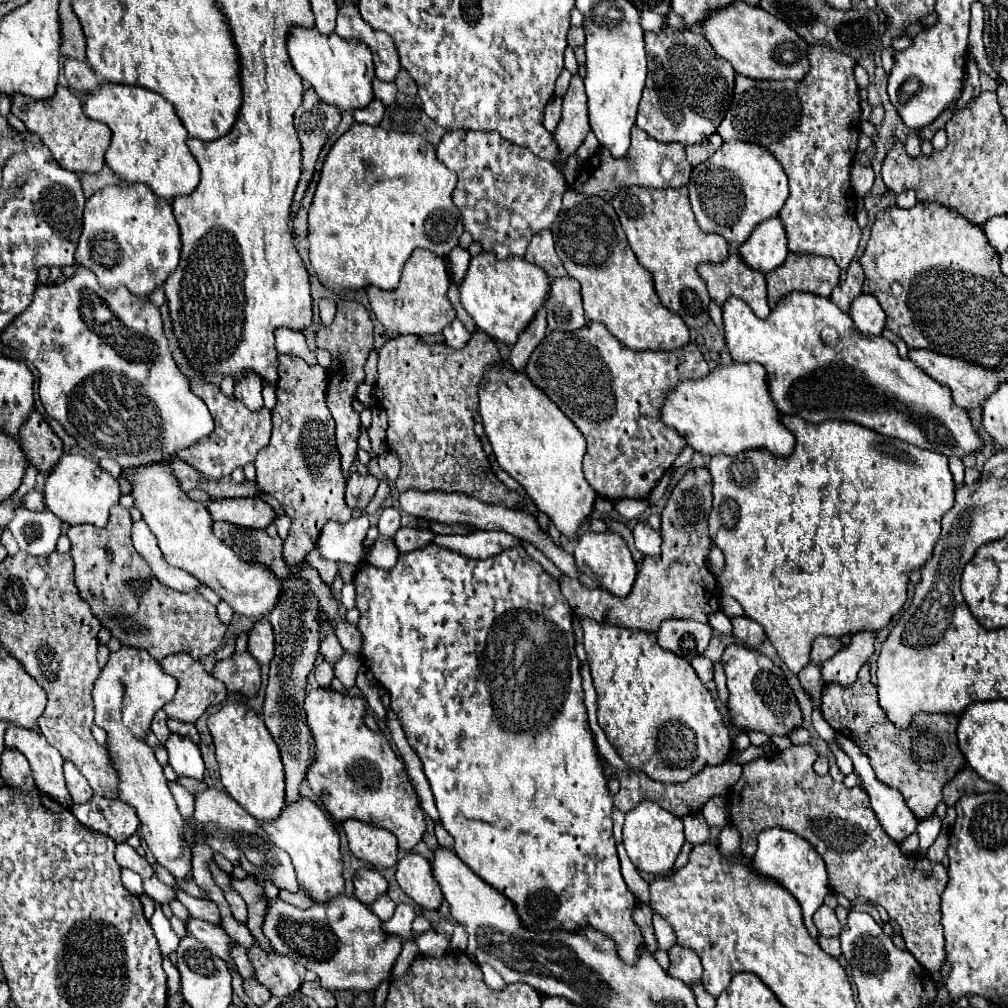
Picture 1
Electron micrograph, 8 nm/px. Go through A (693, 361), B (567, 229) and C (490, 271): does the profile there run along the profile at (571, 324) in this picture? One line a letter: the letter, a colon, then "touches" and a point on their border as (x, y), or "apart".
A: touches (568, 331)
B: touches (580, 295)
C: touches (550, 293)

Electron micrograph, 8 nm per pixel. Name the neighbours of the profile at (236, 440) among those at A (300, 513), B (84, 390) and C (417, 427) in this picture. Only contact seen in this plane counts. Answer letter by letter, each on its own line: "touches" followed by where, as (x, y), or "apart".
A: touches (269, 439)
B: touches (210, 415)
C: apart

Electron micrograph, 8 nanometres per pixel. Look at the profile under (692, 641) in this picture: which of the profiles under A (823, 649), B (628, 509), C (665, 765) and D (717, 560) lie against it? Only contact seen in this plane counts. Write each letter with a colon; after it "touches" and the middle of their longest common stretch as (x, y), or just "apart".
A: apart
B: apart
C: touches (670, 651)
D: apart

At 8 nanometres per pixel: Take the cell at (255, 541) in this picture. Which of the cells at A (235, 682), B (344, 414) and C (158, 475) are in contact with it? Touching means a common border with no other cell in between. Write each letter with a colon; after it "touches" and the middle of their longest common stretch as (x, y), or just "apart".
A: apart
B: apart
C: touches (243, 557)

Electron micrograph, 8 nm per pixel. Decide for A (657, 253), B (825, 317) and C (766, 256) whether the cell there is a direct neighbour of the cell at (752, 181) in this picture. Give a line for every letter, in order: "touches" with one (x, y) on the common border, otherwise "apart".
A: touches (698, 222)
B: apart
C: touches (754, 228)

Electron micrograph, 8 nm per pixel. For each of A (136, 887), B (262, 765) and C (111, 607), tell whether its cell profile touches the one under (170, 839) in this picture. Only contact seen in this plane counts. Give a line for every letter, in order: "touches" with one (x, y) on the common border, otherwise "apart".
A: apart
B: apart
C: touches (144, 649)

